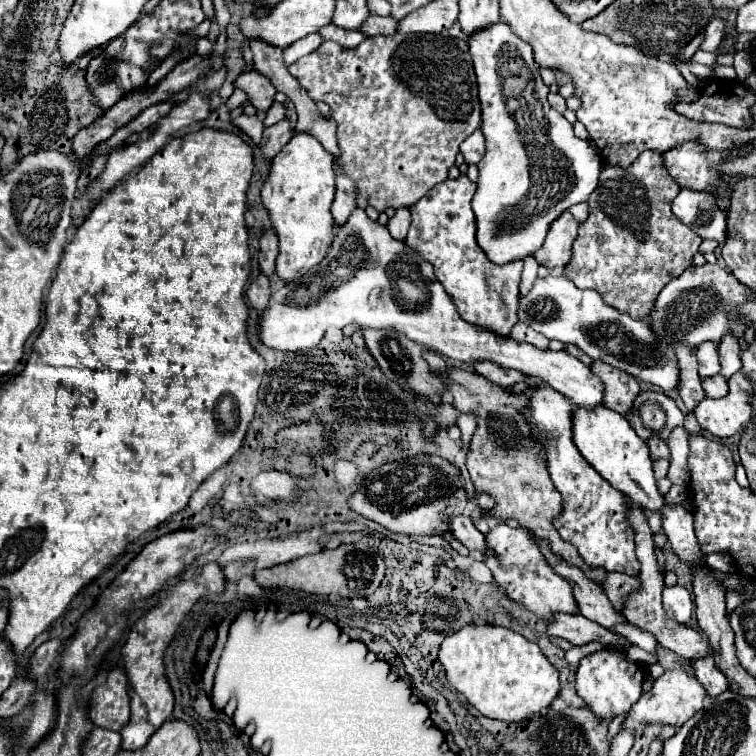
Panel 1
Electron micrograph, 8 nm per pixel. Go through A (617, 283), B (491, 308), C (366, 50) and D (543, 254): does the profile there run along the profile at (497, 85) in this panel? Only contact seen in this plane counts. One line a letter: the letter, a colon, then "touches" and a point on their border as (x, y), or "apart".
A: touches (597, 183)
B: touches (476, 237)
C: touches (476, 80)
D: touches (547, 230)

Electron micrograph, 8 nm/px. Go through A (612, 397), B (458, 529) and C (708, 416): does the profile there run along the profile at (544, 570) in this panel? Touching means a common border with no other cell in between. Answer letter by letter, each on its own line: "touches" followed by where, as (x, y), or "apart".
A: apart
B: touches (486, 545)
C: apart

